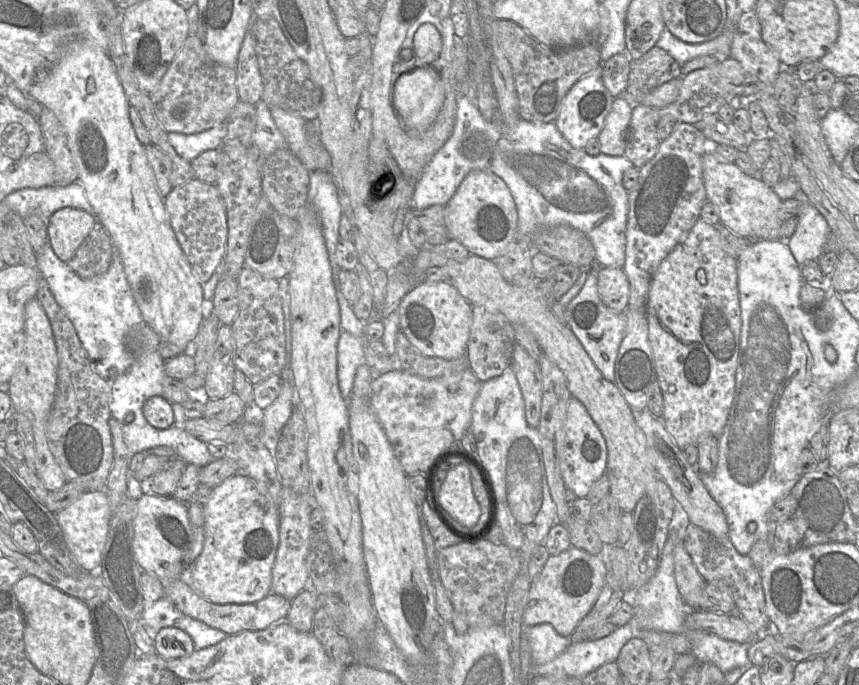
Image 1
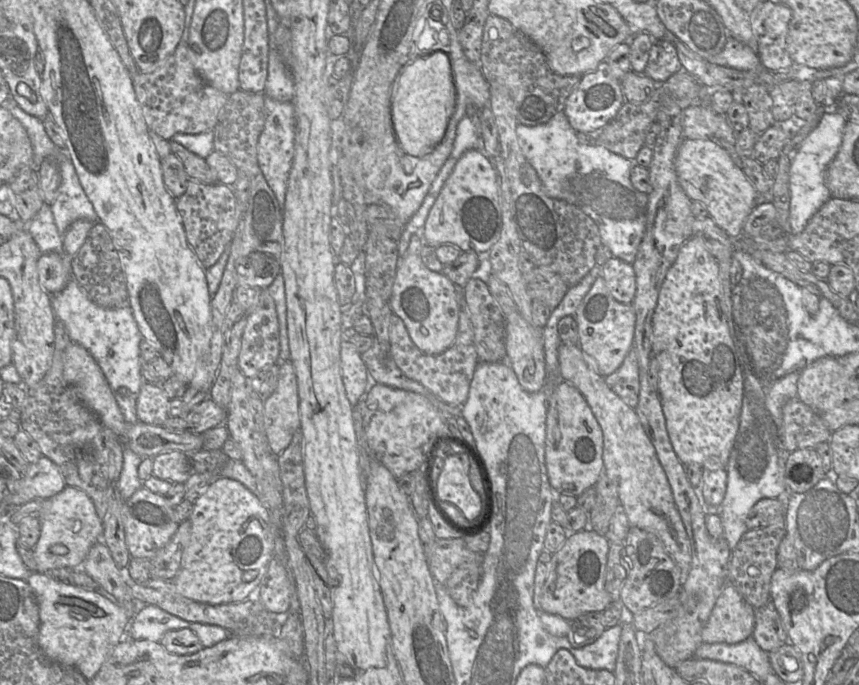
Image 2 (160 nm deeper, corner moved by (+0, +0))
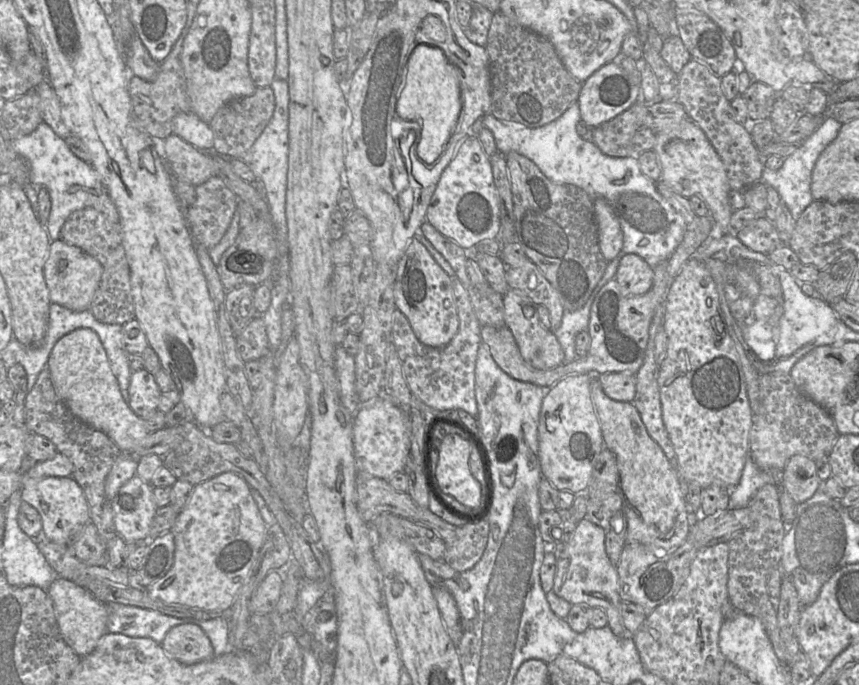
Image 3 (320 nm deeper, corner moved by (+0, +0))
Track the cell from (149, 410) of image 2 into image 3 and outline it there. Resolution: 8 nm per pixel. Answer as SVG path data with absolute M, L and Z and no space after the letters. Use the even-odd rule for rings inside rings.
M141 369L132 372L128 388L128 406L138 417L148 416L158 411L157 406L162 395L153 374Z

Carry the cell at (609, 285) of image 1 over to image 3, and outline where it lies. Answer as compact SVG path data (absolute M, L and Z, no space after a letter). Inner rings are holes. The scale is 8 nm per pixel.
M624 254L619 262L614 279L621 291L628 296L639 296L653 285L654 269L640 256Z

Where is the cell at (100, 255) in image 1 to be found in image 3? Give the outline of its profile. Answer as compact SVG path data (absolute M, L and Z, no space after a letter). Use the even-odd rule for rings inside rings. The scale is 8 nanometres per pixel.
M128 261L102 268L103 273L90 310L102 323L124 325L135 319Z

